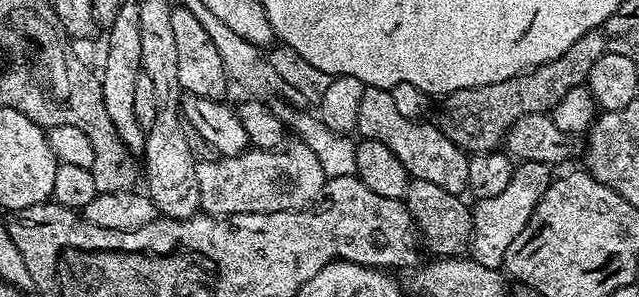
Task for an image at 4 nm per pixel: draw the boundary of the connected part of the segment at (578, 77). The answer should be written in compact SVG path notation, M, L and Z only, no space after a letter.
M601 30L589 31L573 43L556 61L548 61L531 71L523 71L508 81L496 81L479 87L453 91L441 100L436 125L456 146L464 152L479 155L496 151L503 146L508 129L520 117L528 113L550 113L568 93L568 89L581 87L592 73L592 65L605 55L606 37Z

